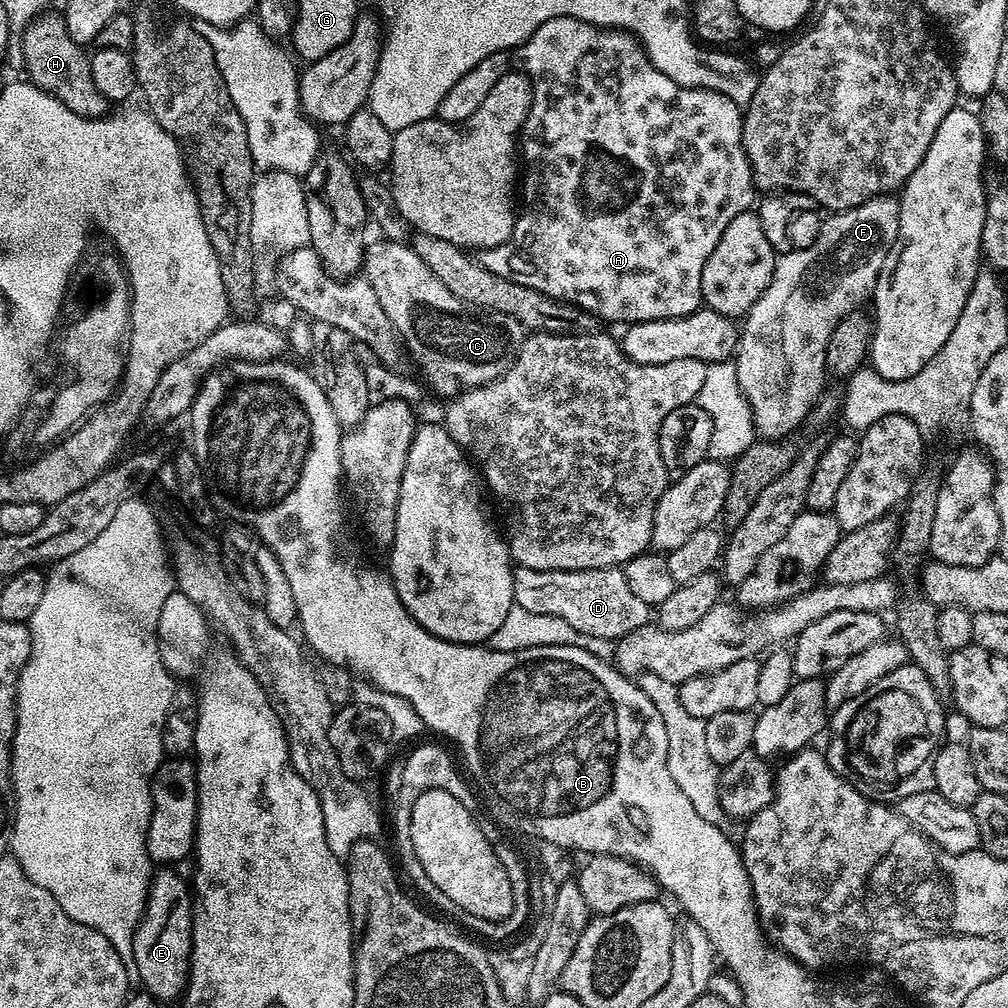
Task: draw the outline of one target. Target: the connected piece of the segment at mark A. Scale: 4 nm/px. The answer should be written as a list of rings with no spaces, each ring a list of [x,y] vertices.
[[[563,16],[550,18],[550,22],[538,26],[536,33],[515,51],[490,54],[490,58],[482,58],[482,62],[478,62],[474,70],[462,74],[462,78],[458,78],[458,82],[454,82],[450,90],[446,90],[440,103],[439,119],[447,124],[461,124],[466,118],[470,118],[470,114],[478,110],[482,98],[486,98],[486,94],[494,90],[494,82],[498,82],[502,74],[513,71],[514,65],[532,79],[532,109],[518,138],[526,138],[526,142],[530,142],[528,148],[534,150],[536,156],[532,156],[530,160],[530,172],[522,172],[522,207],[510,238],[497,248],[483,249],[478,256],[480,264],[502,278],[510,278],[510,282],[518,282],[518,286],[530,286],[530,290],[538,290],[564,304],[586,310],[601,321],[613,320],[619,326],[689,316],[691,312],[695,312],[704,299],[702,270],[706,266],[706,258],[714,254],[714,246],[718,246],[718,238],[726,234],[726,226],[730,226],[730,222],[734,222],[738,214],[753,207],[752,167],[748,165],[748,156],[744,152],[744,117],[741,105],[714,90],[687,88],[674,82],[674,78],[666,78],[662,70],[652,65],[640,41],[631,32],[596,28],[593,24]]]

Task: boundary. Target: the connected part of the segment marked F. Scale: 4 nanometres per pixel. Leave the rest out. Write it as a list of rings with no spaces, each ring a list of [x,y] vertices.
[[[892,194],[875,196],[845,212],[833,212],[827,218],[829,220],[821,226],[820,233],[813,238],[812,244],[806,245],[805,248],[800,248],[800,246],[793,247],[791,252],[783,253],[783,255],[777,259],[776,269],[772,275],[771,282],[758,298],[758,302],[754,302],[754,306],[742,320],[742,331],[738,336],[738,351],[734,356],[736,373],[738,374],[738,386],[742,390],[746,402],[750,406],[752,417],[756,423],[757,433],[759,433],[761,437],[769,440],[791,437],[791,432],[794,431],[799,424],[803,425],[805,421],[807,421],[812,407],[825,391],[826,385],[824,385],[824,376],[826,377],[826,373],[828,372],[828,367],[826,366],[826,346],[830,346],[830,334],[834,334],[834,326],[838,326],[838,322],[842,322],[842,318],[846,318],[852,312],[857,311],[857,309],[861,307],[860,303],[862,303],[863,300],[865,303],[865,301],[871,297],[873,290],[876,289],[876,279],[882,270],[882,262],[886,262],[886,254],[890,250],[890,246],[894,246],[894,242],[898,238],[900,202],[899,199]]]

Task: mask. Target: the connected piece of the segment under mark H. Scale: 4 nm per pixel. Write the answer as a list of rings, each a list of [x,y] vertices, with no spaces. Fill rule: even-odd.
[[[45,11],[28,23],[23,29],[18,43],[24,55],[23,67],[28,68],[27,79],[35,88],[41,88],[46,94],[58,98],[74,114],[85,118],[107,116],[110,102],[98,94],[98,86],[94,86],[94,78],[90,78],[90,56],[81,45],[70,38],[66,30],[66,22],[59,11]]]

